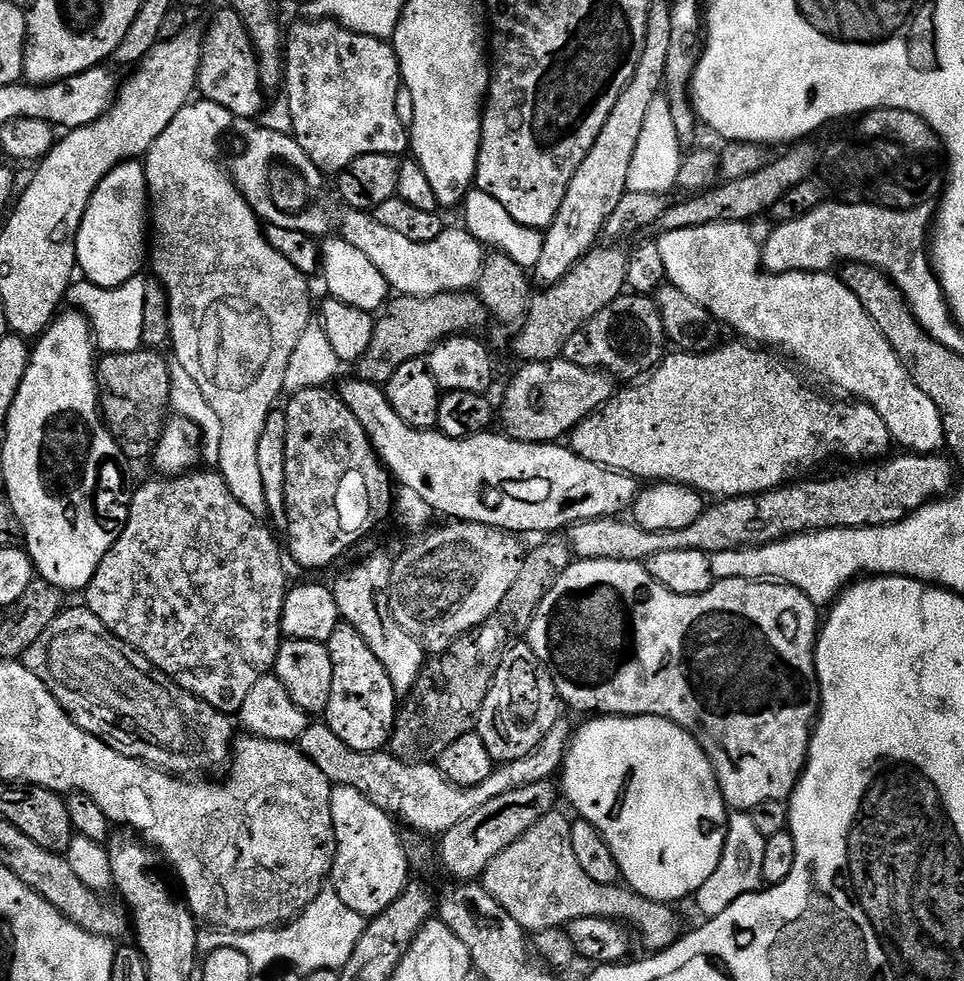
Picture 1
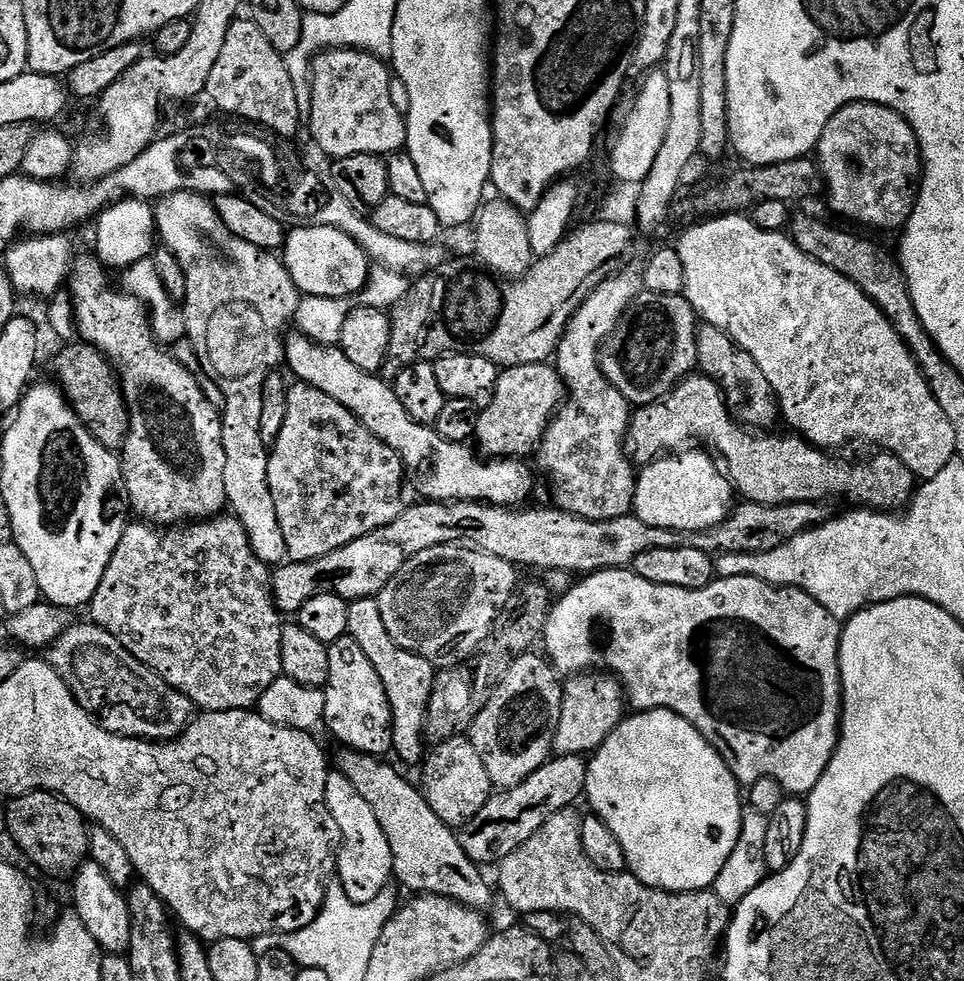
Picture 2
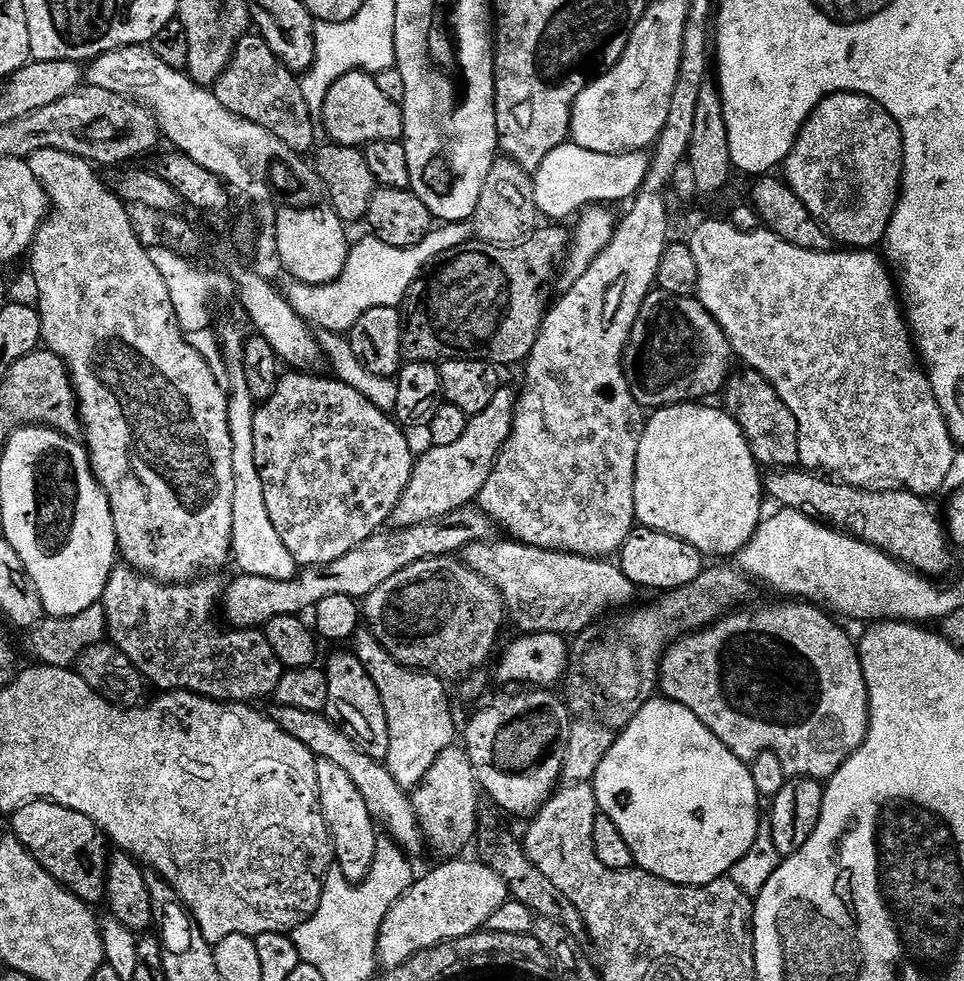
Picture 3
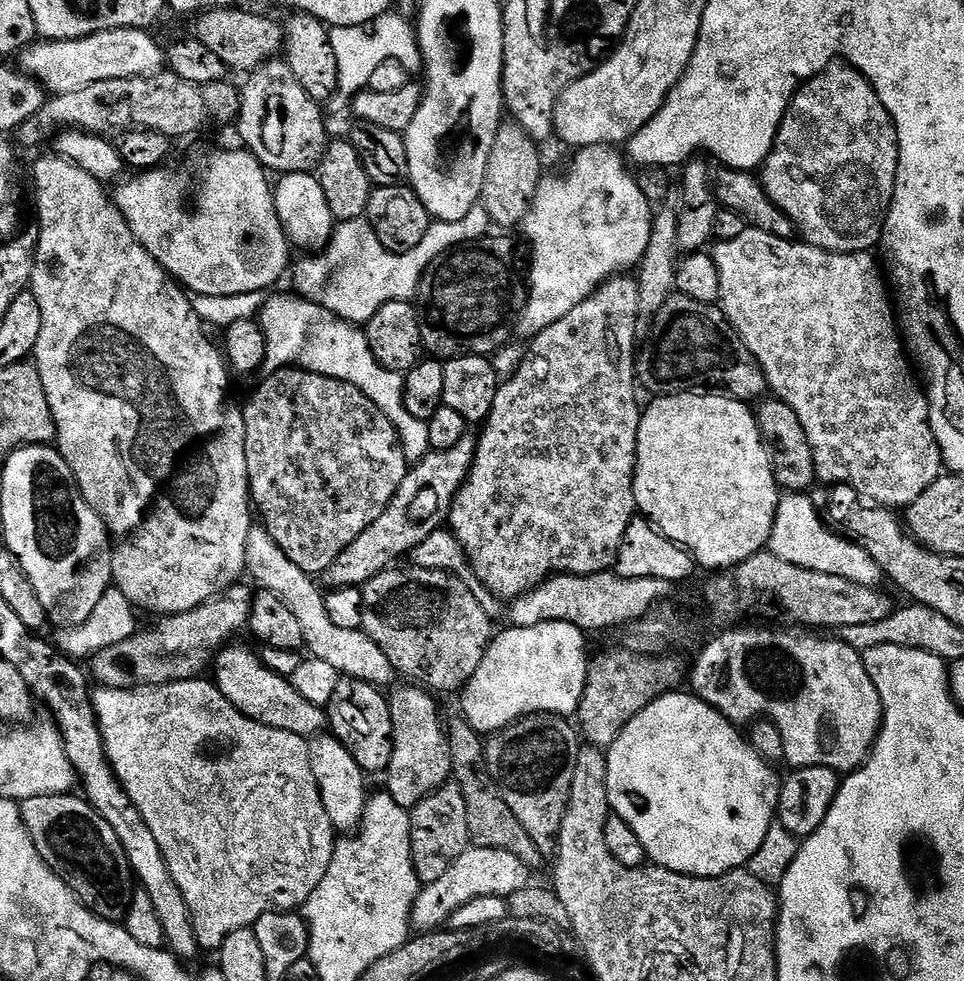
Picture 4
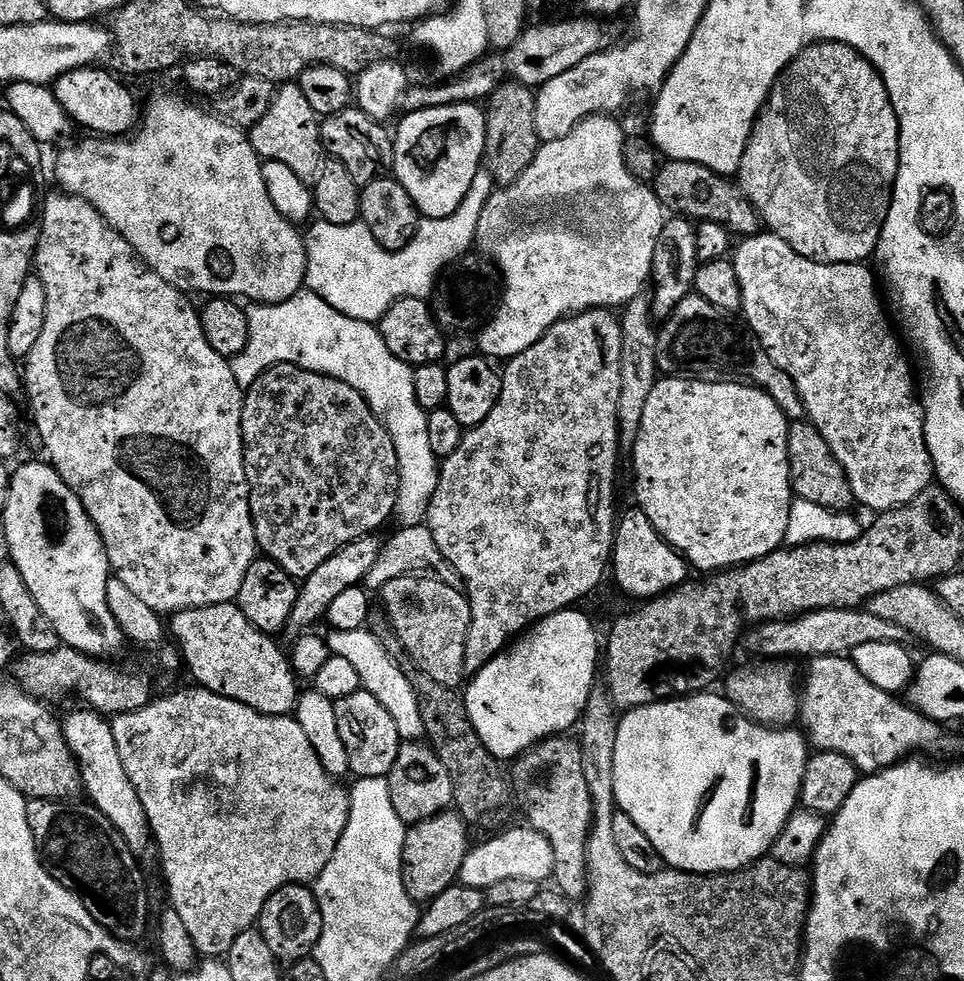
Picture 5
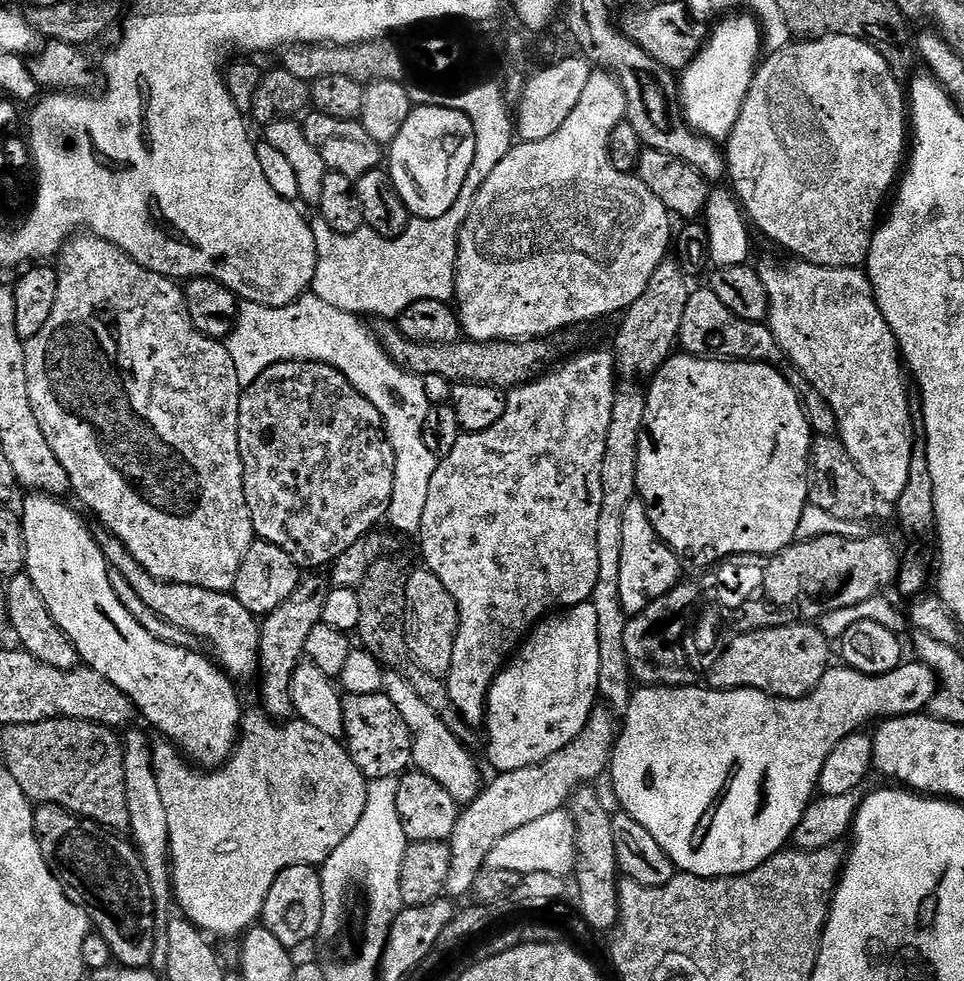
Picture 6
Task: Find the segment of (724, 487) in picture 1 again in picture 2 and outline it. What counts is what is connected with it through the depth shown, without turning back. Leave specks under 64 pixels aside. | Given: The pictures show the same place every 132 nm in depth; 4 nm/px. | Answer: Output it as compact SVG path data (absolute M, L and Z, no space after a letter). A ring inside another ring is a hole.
M693 374L681 380L661 400L633 411L624 450L637 465L643 466L697 440L700 443L697 445L718 457L733 489L739 495L741 492L744 495L741 497L750 504L819 504L848 499L864 510L896 514L907 509L914 495L917 477L890 452L877 451L877 456L865 464L839 464L832 457L835 455L809 444L799 435L772 435L776 434L761 434L745 428L728 413L720 387L708 376Z

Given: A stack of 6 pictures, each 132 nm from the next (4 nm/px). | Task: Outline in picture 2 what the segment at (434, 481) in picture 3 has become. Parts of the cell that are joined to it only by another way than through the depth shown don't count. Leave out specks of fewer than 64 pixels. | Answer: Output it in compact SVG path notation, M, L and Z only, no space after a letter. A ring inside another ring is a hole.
M551 363L503 369L494 398L483 405L476 427L481 453L488 458L524 458L527 452L535 453L565 396L564 382Z

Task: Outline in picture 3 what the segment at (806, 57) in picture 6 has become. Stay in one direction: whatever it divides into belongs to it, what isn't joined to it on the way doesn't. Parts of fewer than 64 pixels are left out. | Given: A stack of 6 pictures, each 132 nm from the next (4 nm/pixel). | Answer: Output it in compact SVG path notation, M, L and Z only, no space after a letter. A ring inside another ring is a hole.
M835 92L834 95L826 97L817 108L812 111L810 118L802 126L794 146L790 150L788 157L784 159L782 165L783 179L792 187L794 194L802 198L802 206L810 210L810 214L815 218L829 234L833 241L842 243L852 250L872 250L877 246L876 243L883 241L888 235L888 227L892 221L892 215L896 209L896 203L900 201L900 182L904 179L904 143L900 127L894 122L894 118L874 98L863 96L857 92Z

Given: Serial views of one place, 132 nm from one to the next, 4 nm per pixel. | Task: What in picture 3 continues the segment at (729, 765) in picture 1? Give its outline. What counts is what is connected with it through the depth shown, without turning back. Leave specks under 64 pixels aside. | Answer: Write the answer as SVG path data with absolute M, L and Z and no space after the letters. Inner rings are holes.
M780 602L769 608L756 608L752 613L736 610L727 616L720 617L714 624L702 628L698 632L689 632L681 636L664 654L660 663L659 691L665 697L688 707L697 718L726 746L736 757L751 762L760 752L778 754L778 762L782 762L784 771L789 777L809 776L811 780L827 782L832 775L856 753L868 737L868 687L860 661L860 649L855 639L848 637L848 632L840 624L835 624L823 607L812 602Z

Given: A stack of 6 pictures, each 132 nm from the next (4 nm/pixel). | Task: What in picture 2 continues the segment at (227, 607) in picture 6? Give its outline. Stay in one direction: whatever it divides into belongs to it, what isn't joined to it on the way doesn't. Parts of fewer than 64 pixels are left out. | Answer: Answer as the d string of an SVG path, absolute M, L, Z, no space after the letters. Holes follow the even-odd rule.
M341 747L339 749L340 753L337 754L336 760L334 756L334 768L335 771L341 772L342 775L348 779L350 786L354 786L354 790L358 790L358 794L362 794L362 798L366 798L366 803L370 805L370 810L374 810L374 818L378 818L378 826L382 826L382 834L386 834L386 842L390 842L390 854L392 855L392 870L395 876L395 879L398 881L401 880L406 887L412 891L412 894L423 894L426 896L444 896L447 900L453 900L459 904L465 904L467 908L475 908L477 910L485 910L492 904L492 892L494 896L494 888L487 884L484 881L484 876L482 873L481 865L475 864L473 860L466 854L466 850L462 850L460 845L459 835L454 831L450 826L446 826L446 822L442 822L442 818L438 818L438 814L434 814L434 810L430 810L430 806L426 802L423 791L415 783L412 784L399 772L396 768L391 768L390 765L384 764L385 762L381 757L371 756L365 752L359 752L353 748Z

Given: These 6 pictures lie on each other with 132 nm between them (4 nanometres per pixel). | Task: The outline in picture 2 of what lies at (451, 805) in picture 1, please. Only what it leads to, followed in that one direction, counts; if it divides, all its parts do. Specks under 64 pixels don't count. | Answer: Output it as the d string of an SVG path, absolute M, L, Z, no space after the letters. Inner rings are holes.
M576 674L565 679L562 687L564 693L552 751L556 756L584 756L595 753L596 749L606 742L610 733L619 726L621 720L625 719L624 689L620 687L620 681L611 674Z

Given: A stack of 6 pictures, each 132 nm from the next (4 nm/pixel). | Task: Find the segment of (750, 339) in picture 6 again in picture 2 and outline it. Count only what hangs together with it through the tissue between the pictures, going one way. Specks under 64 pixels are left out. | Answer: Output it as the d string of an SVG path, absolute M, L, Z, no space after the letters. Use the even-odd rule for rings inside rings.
M644 292L616 324L600 347L604 377L627 398L629 405L643 406L661 400L681 380L693 375L696 366L698 317L687 296L655 296Z

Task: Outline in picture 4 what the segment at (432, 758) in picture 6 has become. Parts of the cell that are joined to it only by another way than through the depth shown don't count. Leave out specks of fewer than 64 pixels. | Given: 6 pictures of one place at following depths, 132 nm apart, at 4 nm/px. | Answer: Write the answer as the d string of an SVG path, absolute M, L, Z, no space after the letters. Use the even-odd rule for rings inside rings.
M254 526L249 531L246 538L246 562L247 575L252 575L263 591L278 594L278 598L290 606L290 614L294 614L294 619L300 625L304 648L311 659L327 662L347 679L361 680L378 689L387 689L387 684L394 679L394 673L390 658L382 654L382 646L378 646L378 642L371 640L363 630L338 630L338 626L330 622L330 614L326 614L325 593L321 585L308 573L298 570L290 558L286 558L278 542L274 542L274 538L270 538L262 526Z

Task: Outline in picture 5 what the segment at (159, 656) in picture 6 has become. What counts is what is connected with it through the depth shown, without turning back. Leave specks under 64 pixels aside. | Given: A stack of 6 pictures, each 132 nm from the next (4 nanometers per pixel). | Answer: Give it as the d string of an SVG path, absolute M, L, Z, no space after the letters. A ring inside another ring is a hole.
M43 463L24 464L12 473L10 503L2 514L2 522L6 526L6 542L10 542L11 563L22 570L22 578L26 578L30 594L34 594L34 602L38 602L42 614L50 618L50 626L58 630L61 645L85 652L87 656L115 657L112 655L120 647L125 647L126 641L106 602L110 569L104 543L74 490L70 490L70 486L62 482L51 463Z

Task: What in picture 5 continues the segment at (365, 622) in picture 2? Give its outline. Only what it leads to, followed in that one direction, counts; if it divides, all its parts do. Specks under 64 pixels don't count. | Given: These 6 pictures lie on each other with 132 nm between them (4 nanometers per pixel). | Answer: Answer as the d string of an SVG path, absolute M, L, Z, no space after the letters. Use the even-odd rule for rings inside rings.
M427 742L401 743L398 762L387 776L390 786L390 798L394 801L394 811L406 826L426 822L426 818L434 818L439 812L447 812L453 807L454 786L446 766L436 756L431 744Z

